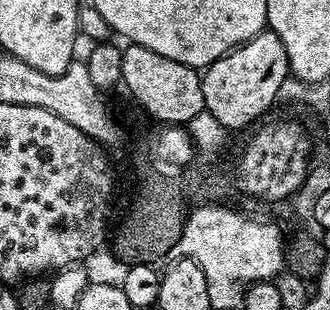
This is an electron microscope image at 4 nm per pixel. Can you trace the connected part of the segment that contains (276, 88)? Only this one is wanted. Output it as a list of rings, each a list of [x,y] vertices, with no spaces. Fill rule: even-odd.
[[[271,30],[259,32],[253,40],[232,49],[203,69],[202,98],[205,109],[218,118],[225,130],[244,128],[251,120],[258,119],[272,103],[277,103],[283,82],[289,76],[286,46],[282,46],[278,34]]]

